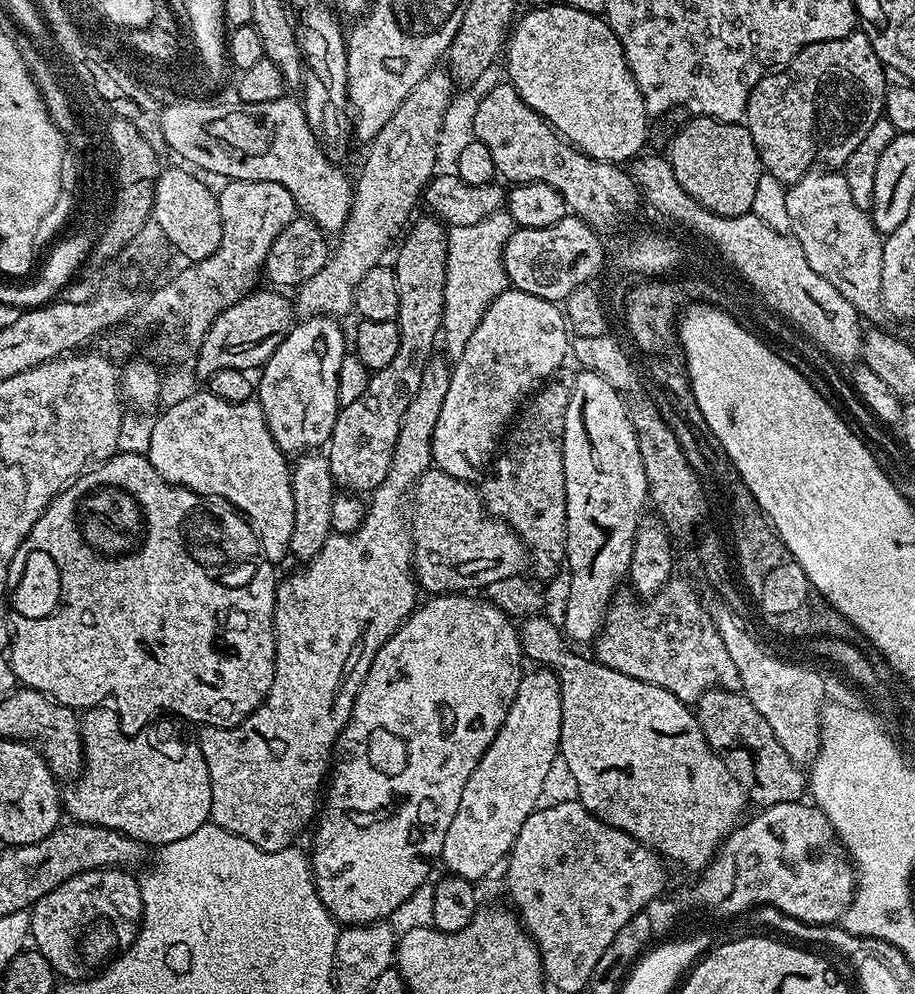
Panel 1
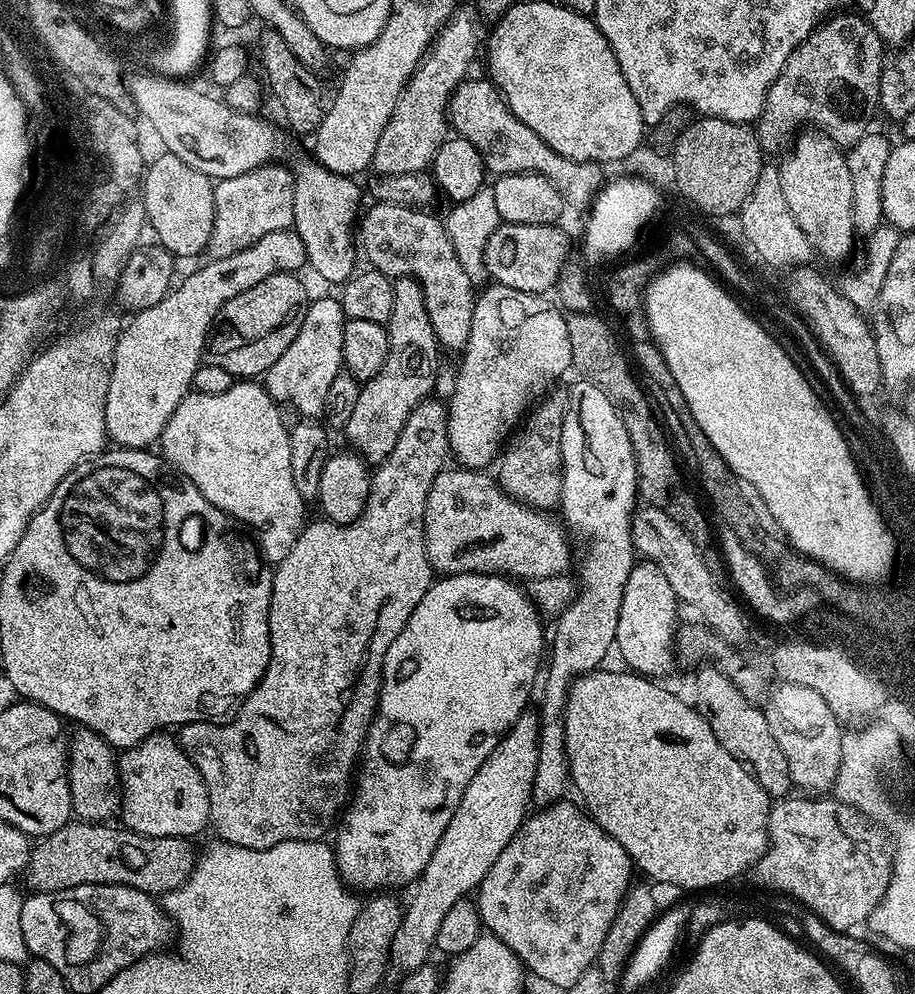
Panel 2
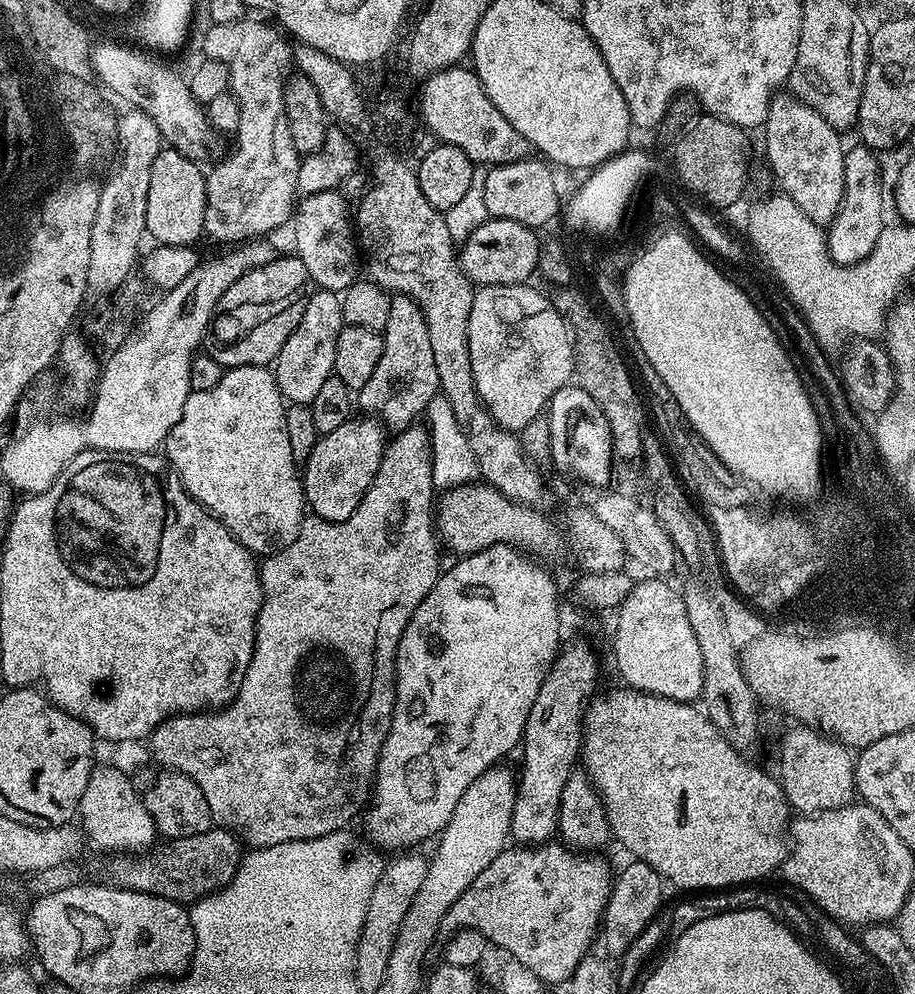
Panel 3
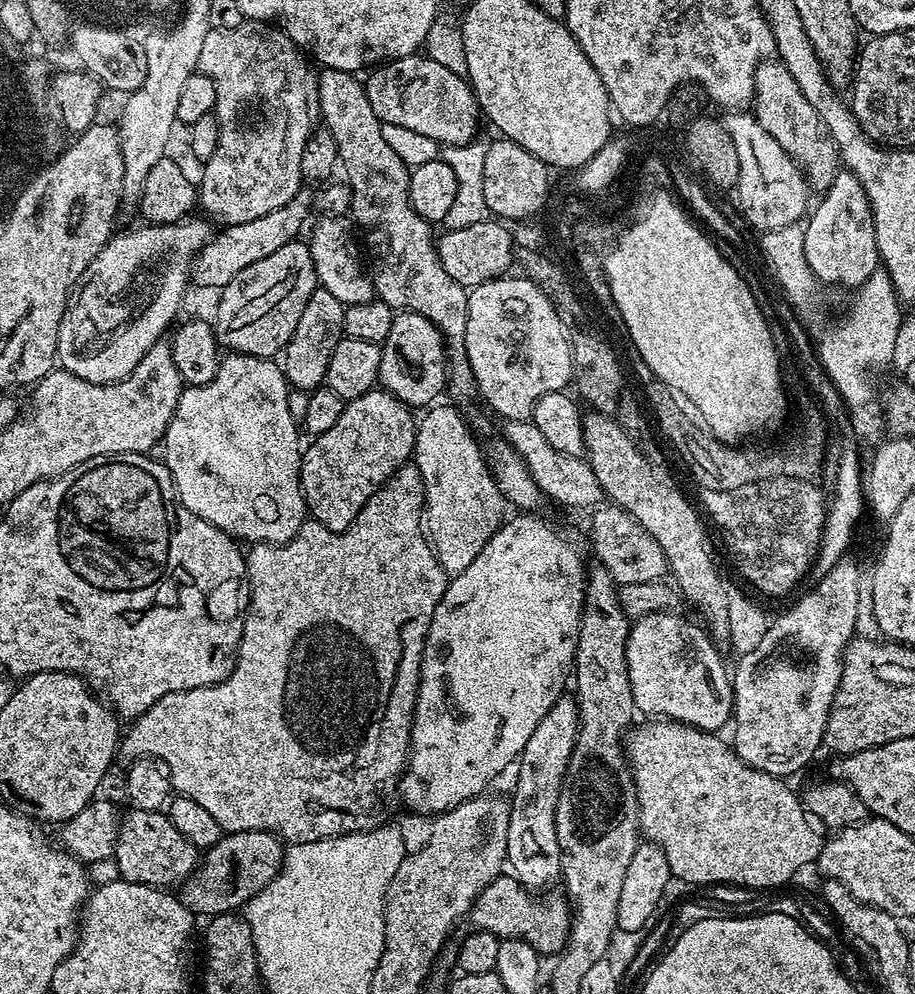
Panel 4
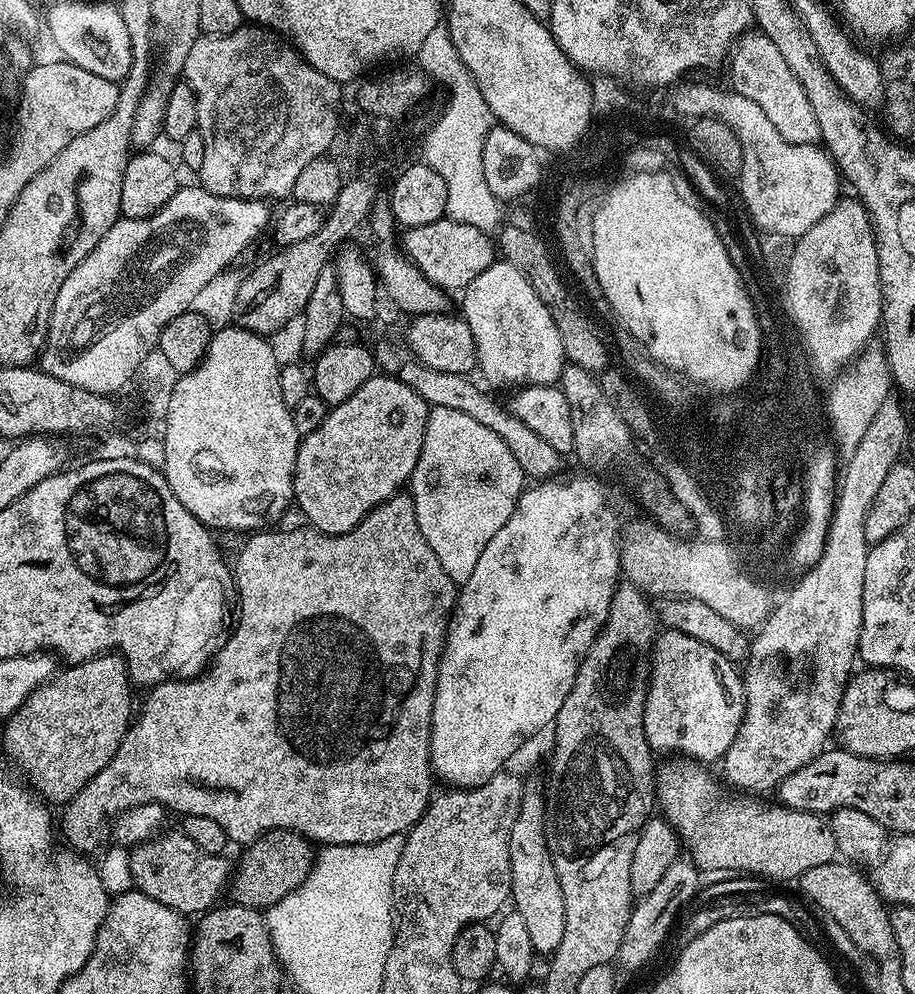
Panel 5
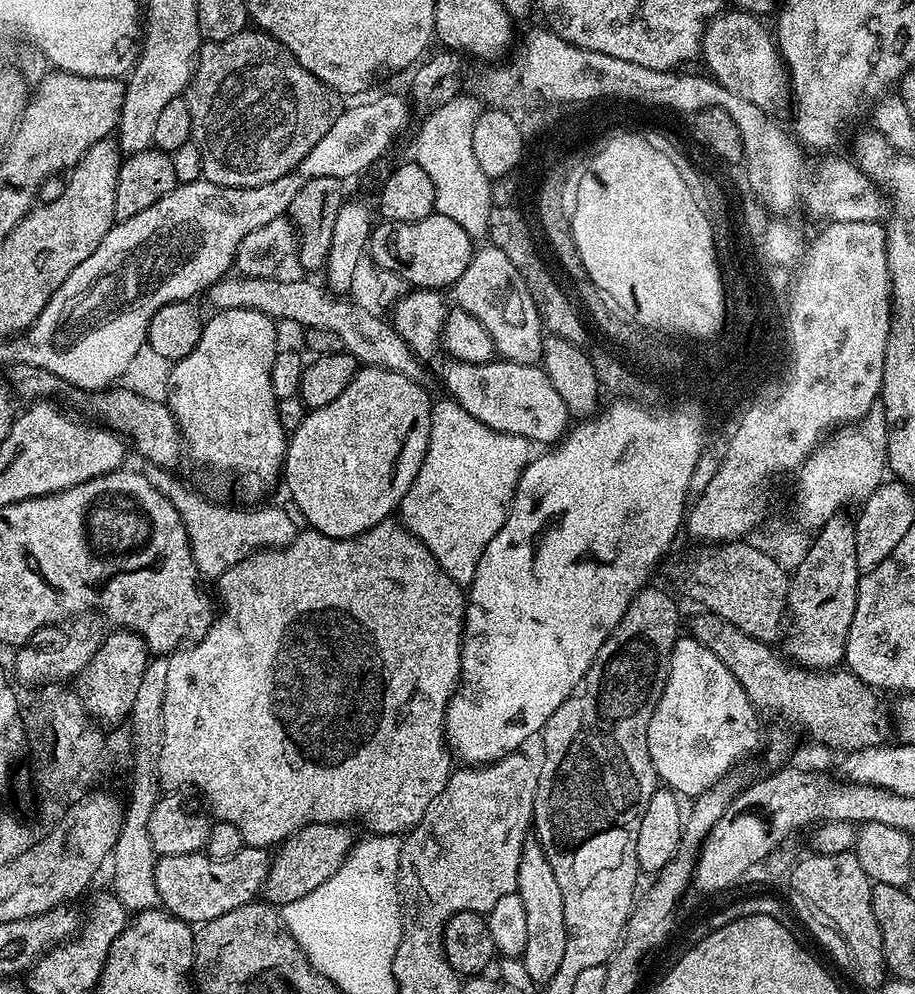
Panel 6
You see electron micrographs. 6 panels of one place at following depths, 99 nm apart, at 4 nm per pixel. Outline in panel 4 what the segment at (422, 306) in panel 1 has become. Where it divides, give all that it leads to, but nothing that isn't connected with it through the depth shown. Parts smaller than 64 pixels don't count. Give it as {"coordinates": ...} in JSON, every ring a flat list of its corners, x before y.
{"coordinates":[[396,312,390,332,382,343,379,387,394,394,394,398,409,408,420,410,431,405,439,392,445,391,447,382,448,353,444,346,444,335,436,329,434,322,422,318,422,314]]}

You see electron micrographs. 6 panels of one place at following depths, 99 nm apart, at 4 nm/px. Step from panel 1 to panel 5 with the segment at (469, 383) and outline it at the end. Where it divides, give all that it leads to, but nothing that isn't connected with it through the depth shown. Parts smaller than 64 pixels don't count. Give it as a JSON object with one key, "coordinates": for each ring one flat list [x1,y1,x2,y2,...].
{"coordinates":[[503,258,497,259,463,289,463,296,462,315,470,326,470,334,474,334,476,368,490,383,497,384,500,388,526,388,529,384,555,385,559,381,561,370,566,363,562,334,558,334,551,307,542,302,542,298,536,293,534,286,530,286,522,270,518,270]]}

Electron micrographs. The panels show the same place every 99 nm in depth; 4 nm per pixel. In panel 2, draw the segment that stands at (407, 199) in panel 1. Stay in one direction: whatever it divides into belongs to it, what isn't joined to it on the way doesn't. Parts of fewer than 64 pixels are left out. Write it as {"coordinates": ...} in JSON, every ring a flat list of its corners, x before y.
{"coordinates":[[461,6,452,13,452,17,445,22,436,39,432,41,431,48,420,61,418,67,413,70,412,77,408,79,407,86,402,90,398,102,394,106,394,114,382,130,382,138,378,138,378,150,374,150,372,168,381,176,402,175,404,172,423,172,431,165,438,146,449,135,450,123,448,116,449,96,461,84,461,81,469,75,468,67,476,56,476,47,481,47,482,36,476,33,476,20,478,12,475,7]]}

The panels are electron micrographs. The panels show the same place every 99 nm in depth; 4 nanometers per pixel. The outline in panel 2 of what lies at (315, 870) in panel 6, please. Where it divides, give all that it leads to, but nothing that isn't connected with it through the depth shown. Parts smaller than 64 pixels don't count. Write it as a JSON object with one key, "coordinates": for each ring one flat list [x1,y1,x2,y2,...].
{"coordinates":[[69,822,43,837,28,854,29,889,57,892,83,884,121,884,149,894,163,894,186,882,198,855,189,837,143,836,123,826,112,826,108,822]]}

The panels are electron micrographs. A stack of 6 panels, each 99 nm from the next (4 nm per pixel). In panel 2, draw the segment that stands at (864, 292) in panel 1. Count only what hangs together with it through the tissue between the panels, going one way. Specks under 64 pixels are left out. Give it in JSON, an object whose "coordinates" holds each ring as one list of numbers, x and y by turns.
{"coordinates":[[804,130,791,141,783,156,784,161,779,161,778,164,782,178,782,194,786,197,786,206,790,206,790,214,794,214,794,222,802,226,802,234,806,234,806,238,819,255,821,252,828,260,846,259,851,254,856,240,858,241,858,233,852,225,854,190,850,190,850,170,844,161,845,153,841,145,835,144,824,132]]}

